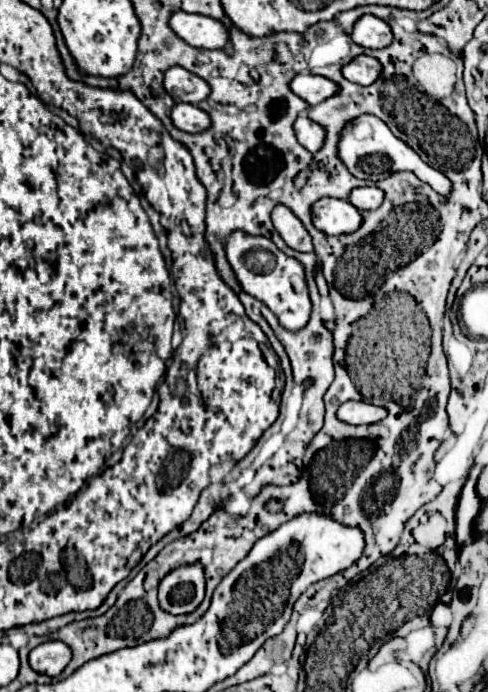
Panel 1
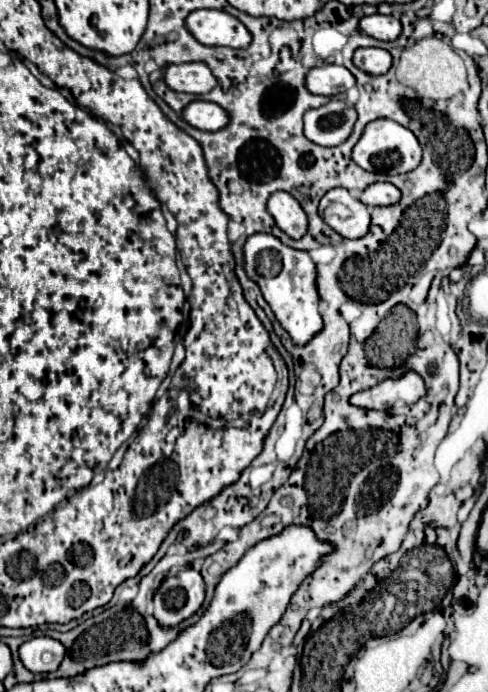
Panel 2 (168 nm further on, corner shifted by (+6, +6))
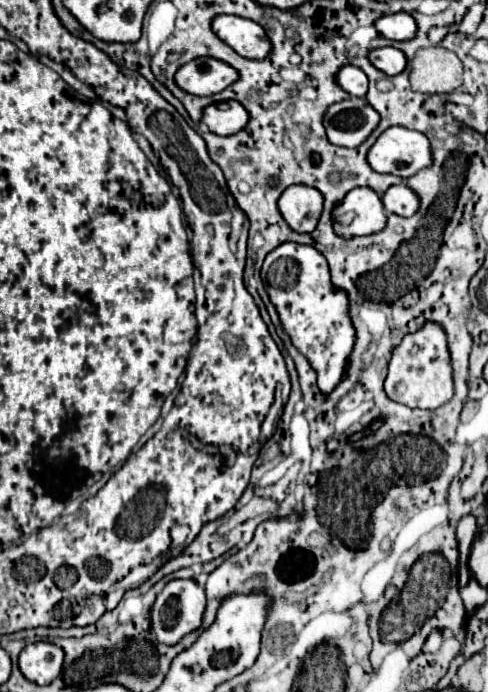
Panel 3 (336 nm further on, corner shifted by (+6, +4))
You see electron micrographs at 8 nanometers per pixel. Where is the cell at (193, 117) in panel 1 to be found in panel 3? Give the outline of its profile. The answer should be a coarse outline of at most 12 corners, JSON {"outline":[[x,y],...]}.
{"outline":[[222,101],[202,111],[216,135],[232,135],[246,125],[238,101]]}

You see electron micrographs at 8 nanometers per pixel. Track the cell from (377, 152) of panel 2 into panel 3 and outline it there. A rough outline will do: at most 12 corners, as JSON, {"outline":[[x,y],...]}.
{"outline":[[388,127],[370,147],[372,171],[412,177],[432,163],[426,135]]}

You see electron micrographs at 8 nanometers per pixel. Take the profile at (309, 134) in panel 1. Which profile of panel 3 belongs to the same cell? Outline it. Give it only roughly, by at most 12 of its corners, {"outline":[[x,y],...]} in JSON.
{"outline":[[360,97],[324,113],[328,141],[358,147],[380,115]]}

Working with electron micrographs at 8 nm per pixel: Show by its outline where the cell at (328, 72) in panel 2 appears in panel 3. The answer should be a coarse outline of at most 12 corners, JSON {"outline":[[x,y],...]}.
{"outline":[[340,67],[336,83],[354,97],[364,97],[368,77],[360,67]]}

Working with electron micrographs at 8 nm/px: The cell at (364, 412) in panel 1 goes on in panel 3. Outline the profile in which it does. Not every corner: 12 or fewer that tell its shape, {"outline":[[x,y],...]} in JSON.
{"outline":[[438,323],[406,335],[384,381],[392,401],[436,409],[454,395]]}

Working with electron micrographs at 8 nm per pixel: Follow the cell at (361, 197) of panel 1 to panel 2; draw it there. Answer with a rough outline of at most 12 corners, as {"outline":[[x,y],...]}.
{"outline":[[392,183],[370,185],[362,195],[370,207],[400,201],[400,189]]}

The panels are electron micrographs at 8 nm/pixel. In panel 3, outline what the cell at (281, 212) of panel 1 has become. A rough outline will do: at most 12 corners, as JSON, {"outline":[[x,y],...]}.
{"outline":[[292,185],[278,209],[292,231],[310,233],[320,219],[322,195]]}

